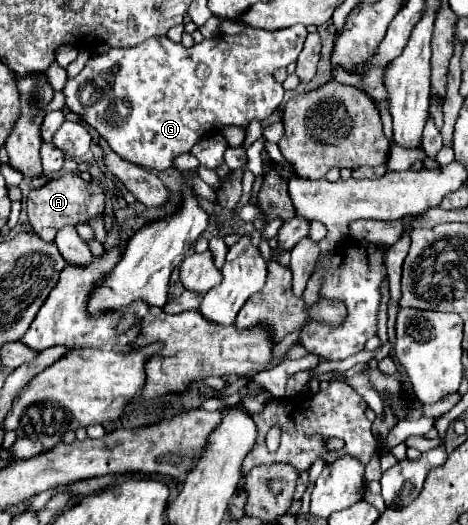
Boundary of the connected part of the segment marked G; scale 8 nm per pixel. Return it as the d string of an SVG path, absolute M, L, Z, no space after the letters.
M290 26L276 32L262 28L246 28L236 36L222 34L214 40L204 40L186 48L162 38L148 38L138 46L130 48L110 48L104 54L92 56L84 70L66 82L66 106L78 112L86 122L102 134L110 148L122 158L144 166L148 170L166 170L178 154L190 152L198 138L224 126L246 128L250 120L268 118L282 102L284 88L274 80L274 70L296 62L306 40L304 26Z

